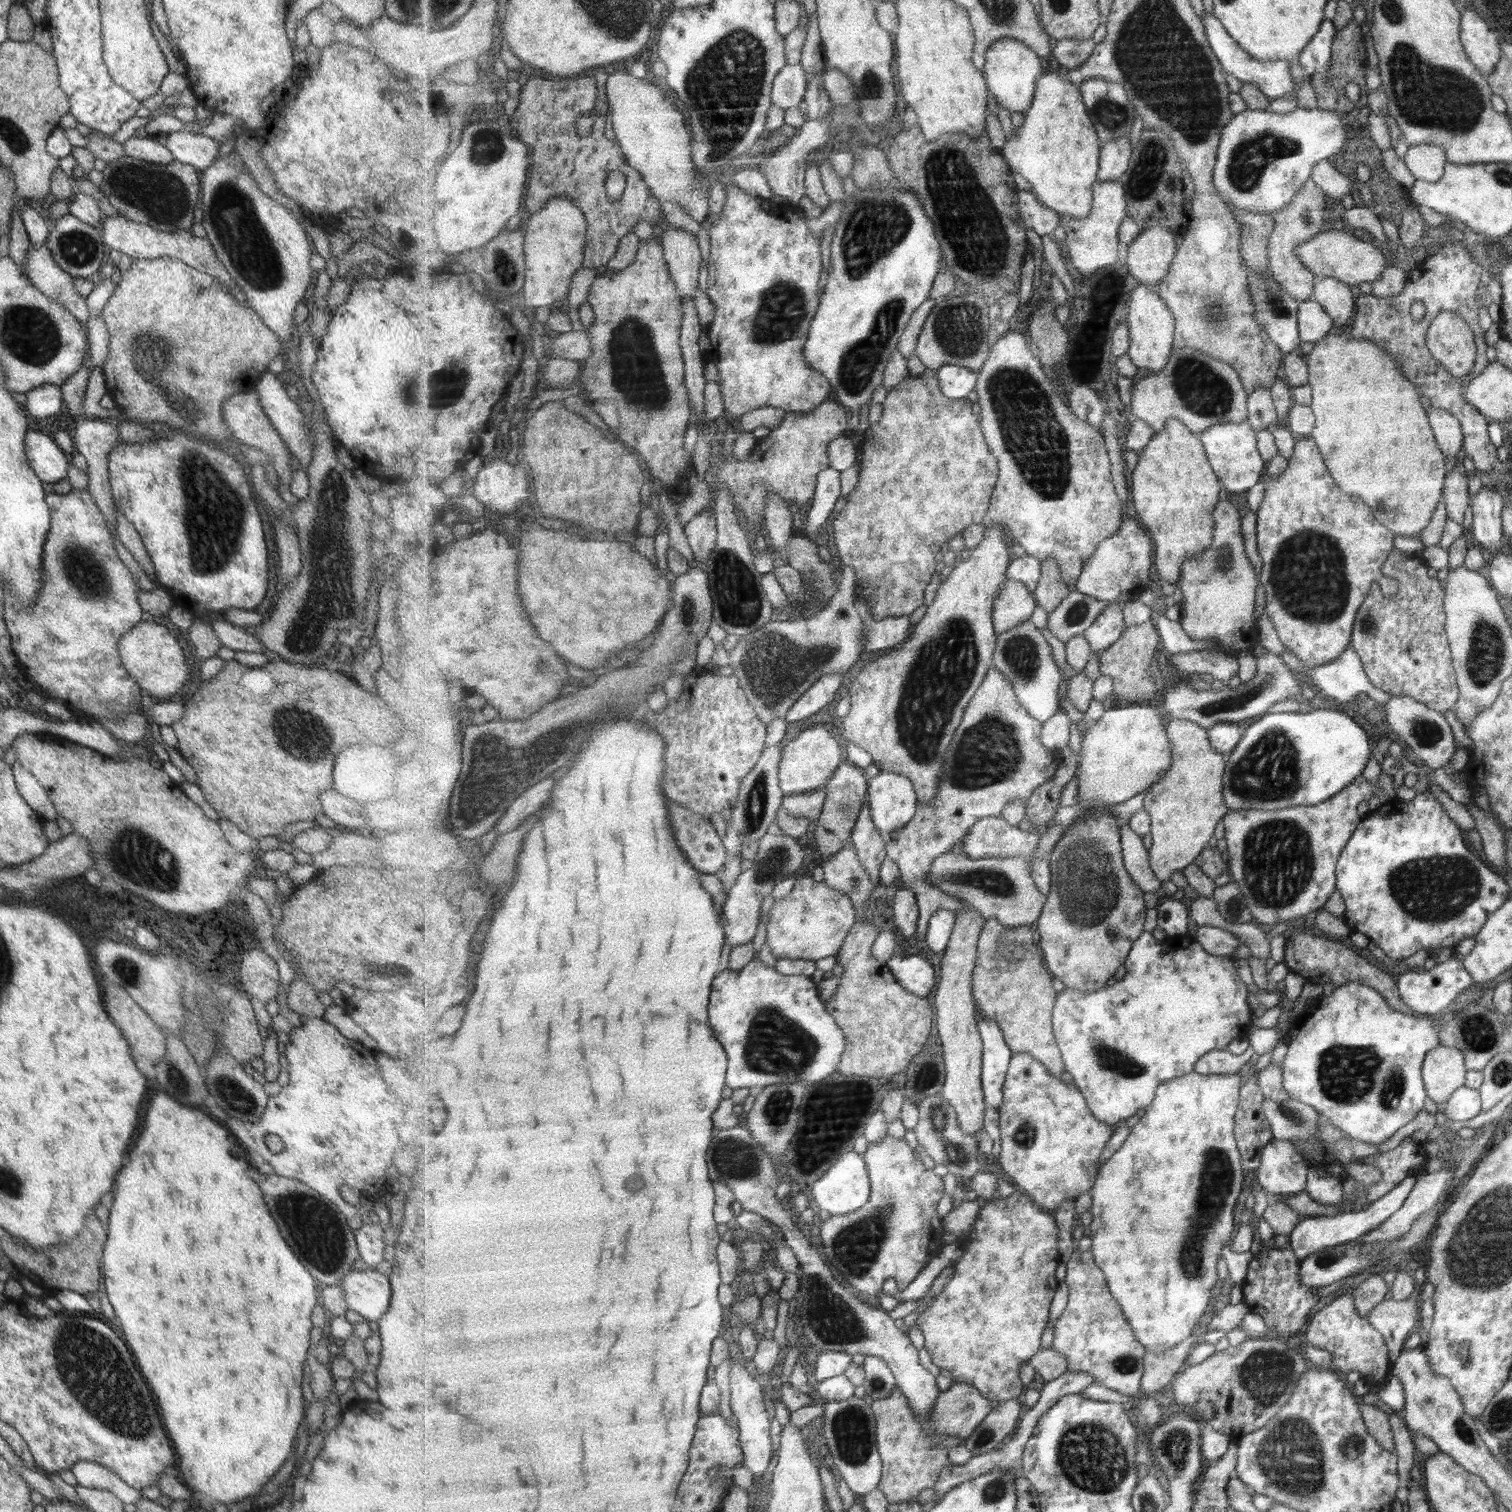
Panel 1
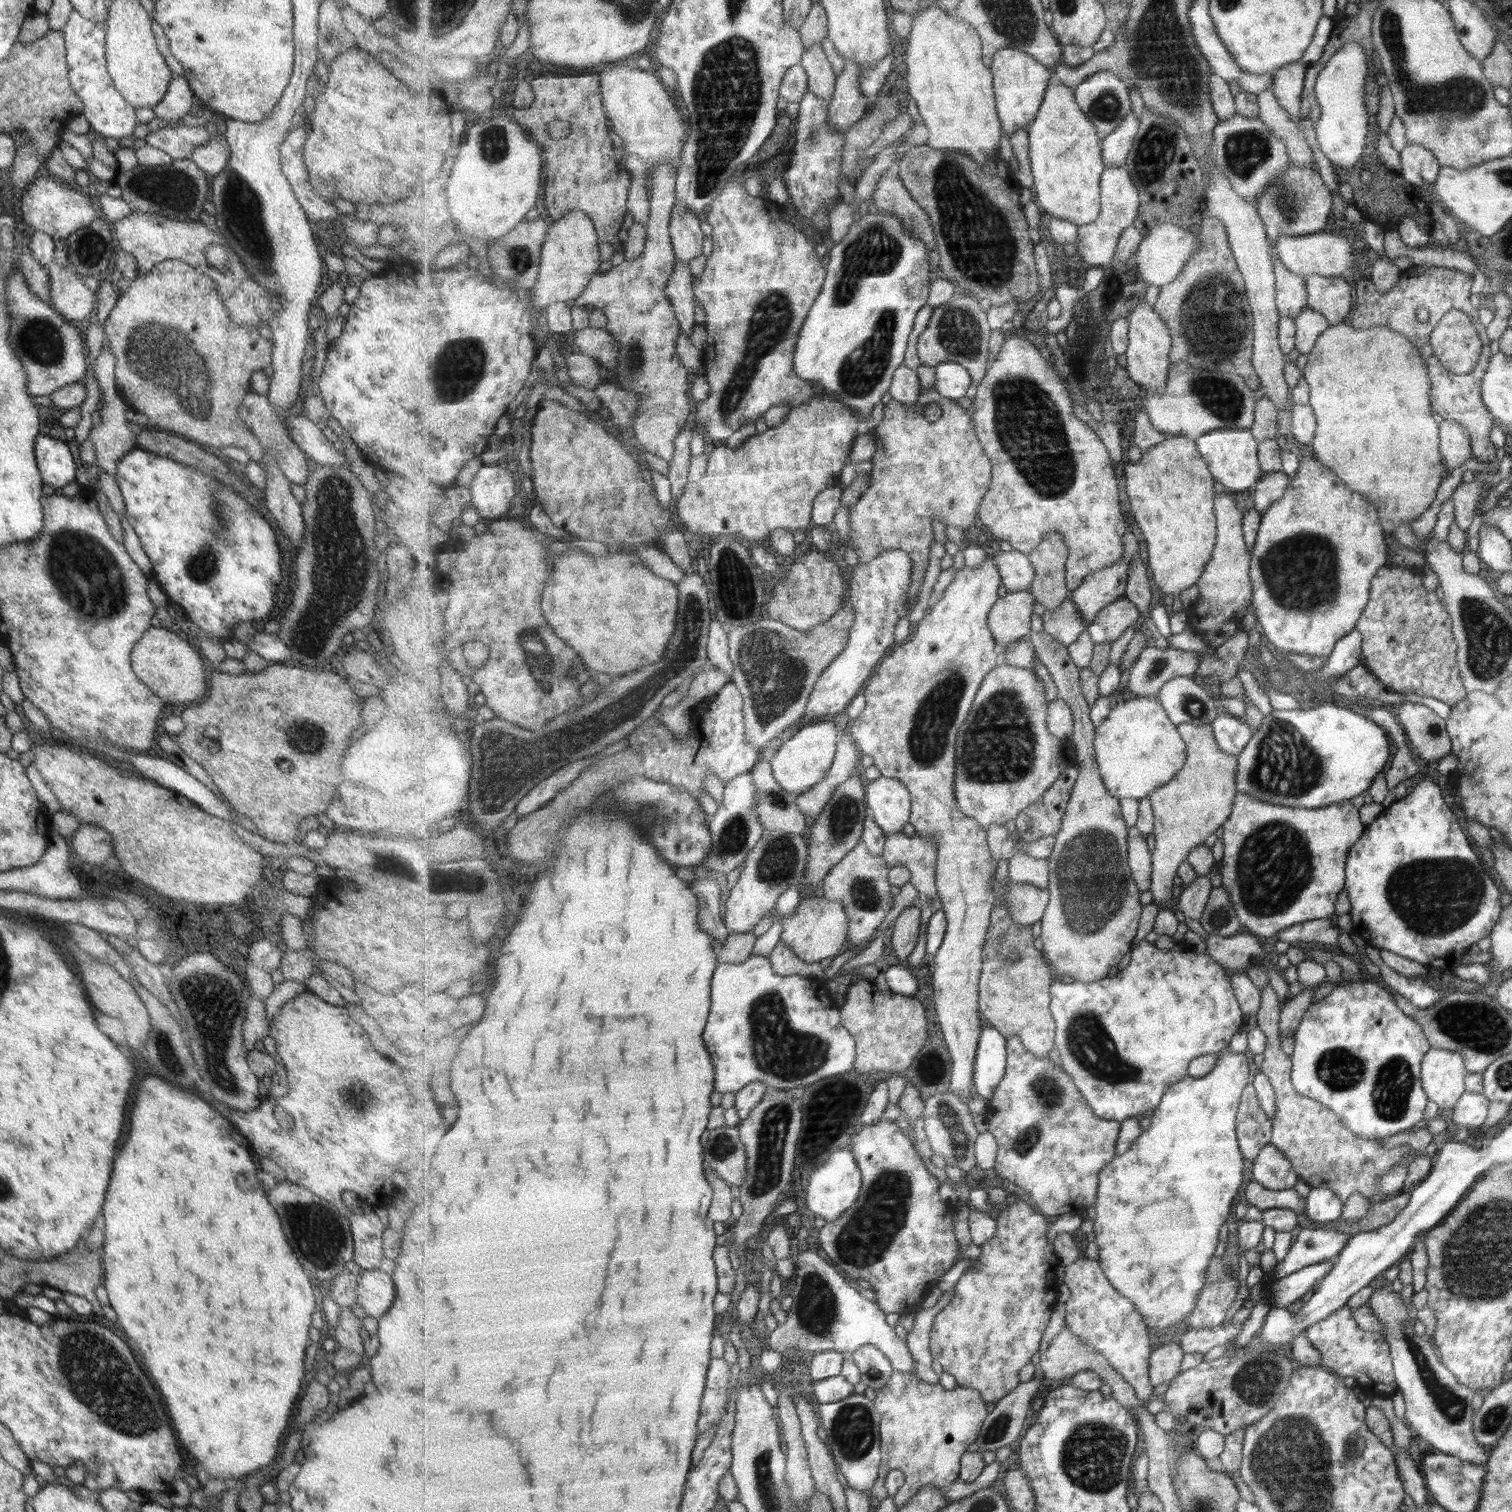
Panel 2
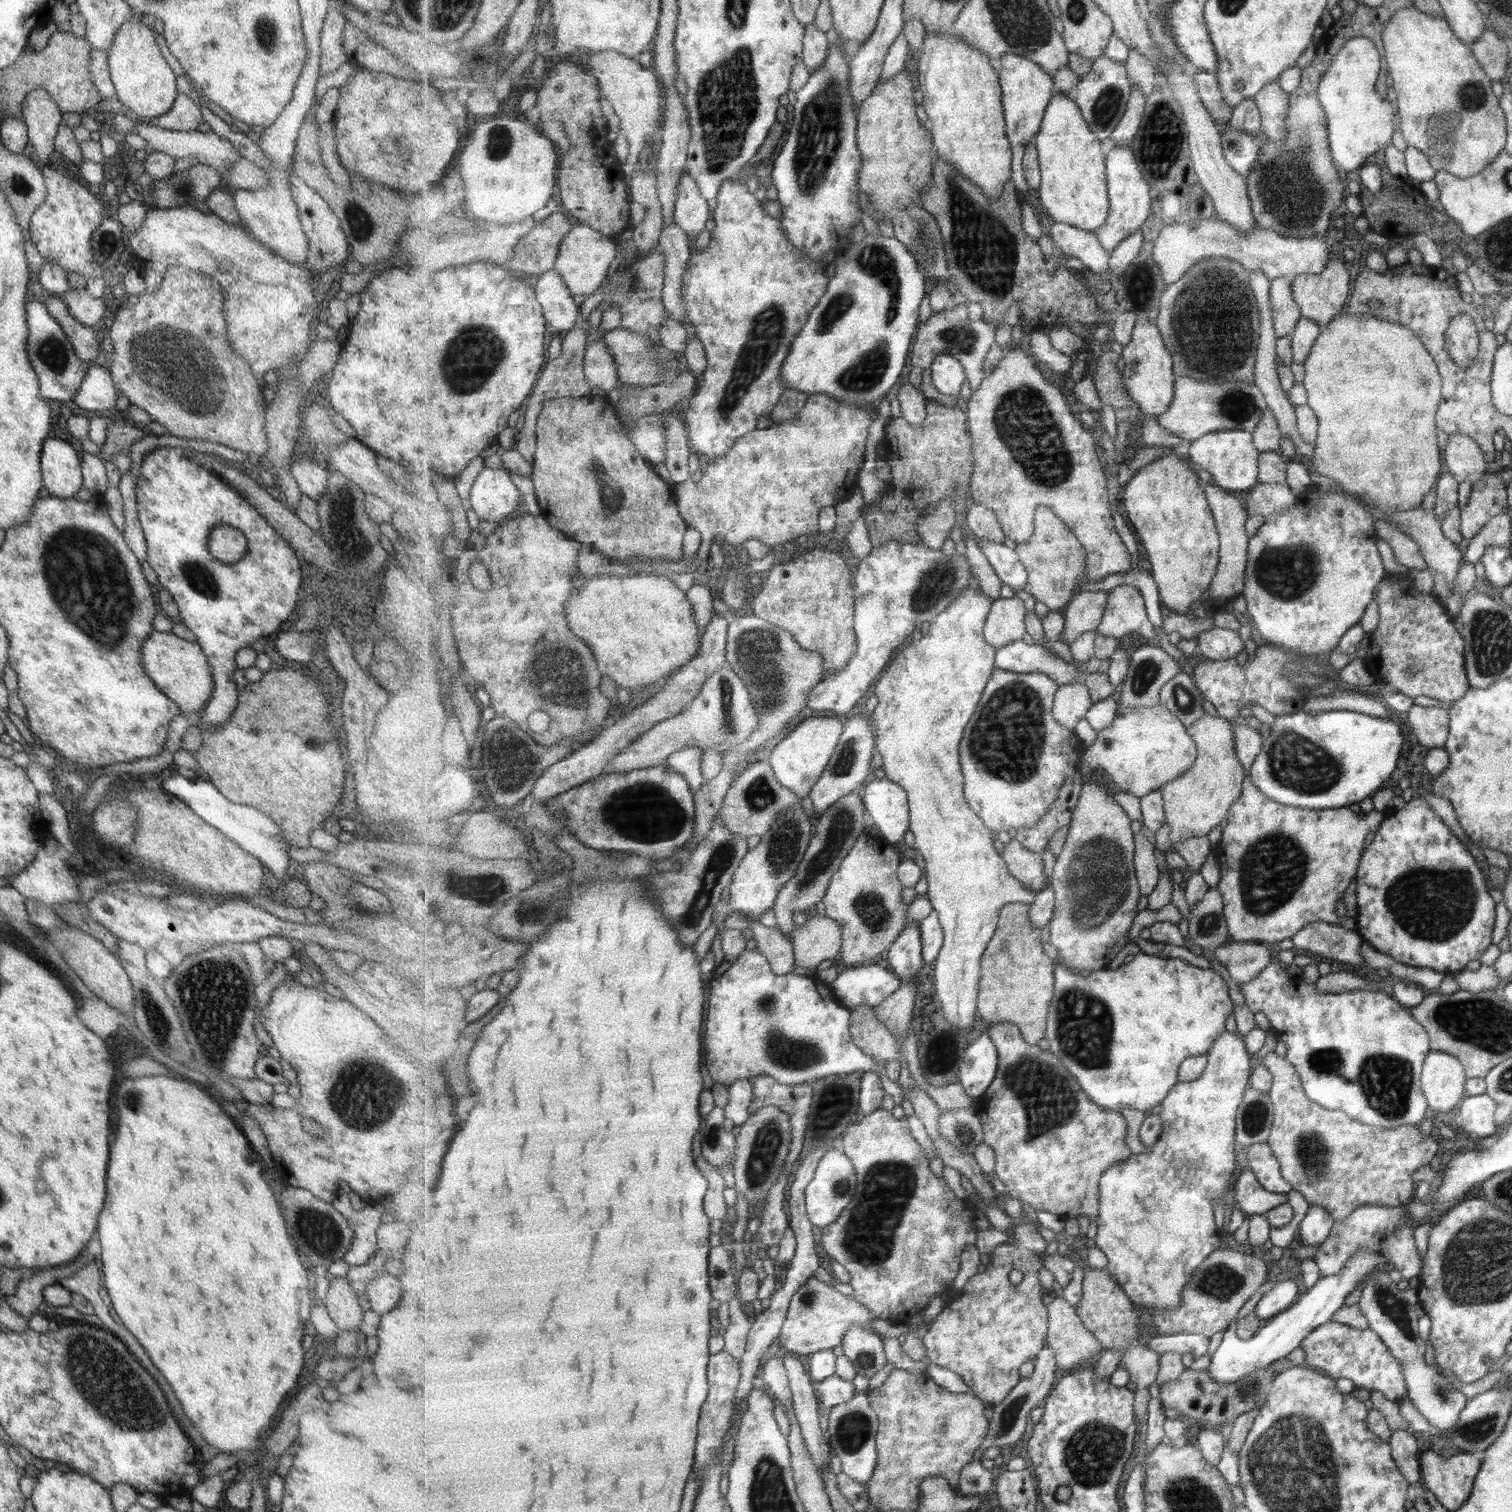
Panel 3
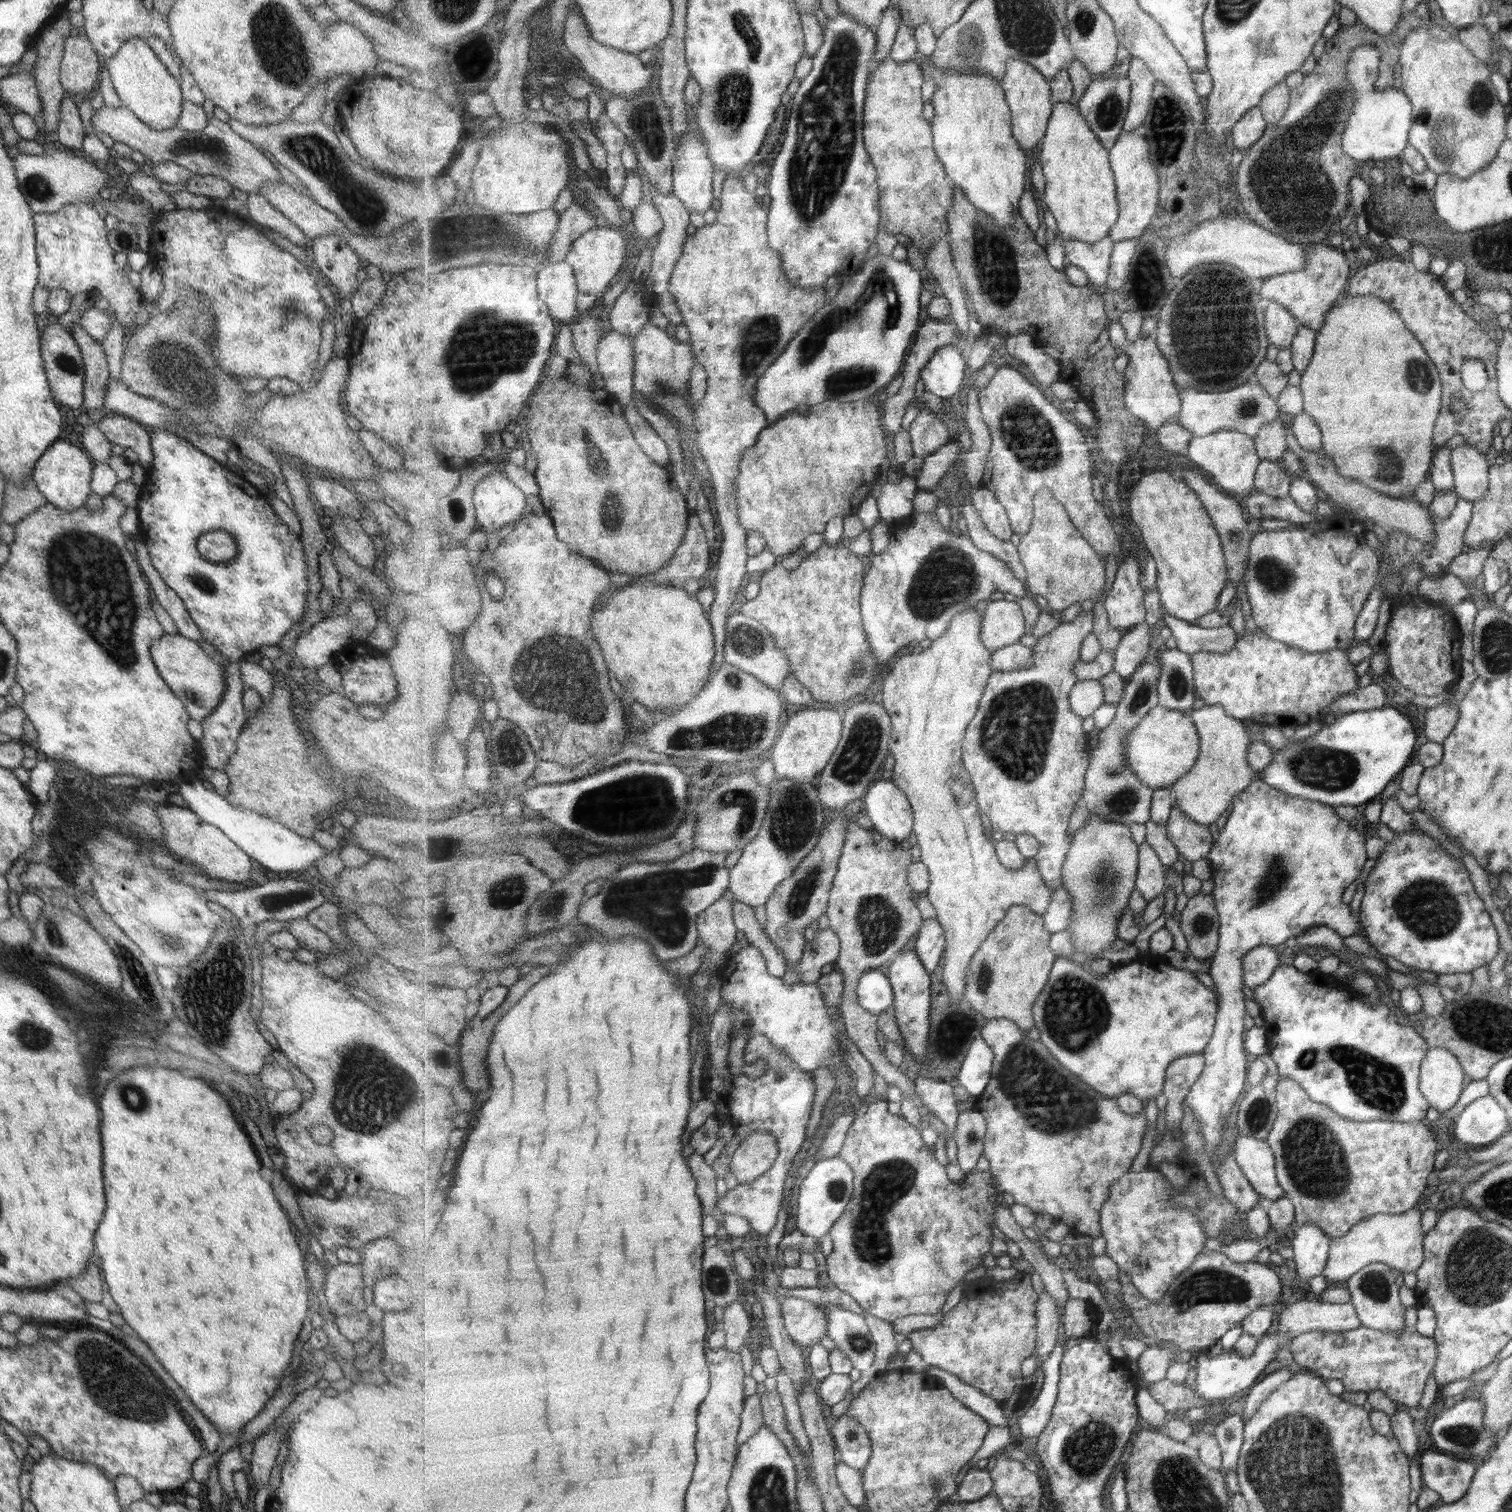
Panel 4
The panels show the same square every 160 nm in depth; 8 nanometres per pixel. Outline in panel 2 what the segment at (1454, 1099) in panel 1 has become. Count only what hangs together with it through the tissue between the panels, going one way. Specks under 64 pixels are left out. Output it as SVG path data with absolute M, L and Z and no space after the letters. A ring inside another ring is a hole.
M1463 1091L1445 1116L1448 1122L1455 1124L1455 1127L1477 1128L1487 1118L1487 1109L1488 1101L1480 1092L1475 1094Z

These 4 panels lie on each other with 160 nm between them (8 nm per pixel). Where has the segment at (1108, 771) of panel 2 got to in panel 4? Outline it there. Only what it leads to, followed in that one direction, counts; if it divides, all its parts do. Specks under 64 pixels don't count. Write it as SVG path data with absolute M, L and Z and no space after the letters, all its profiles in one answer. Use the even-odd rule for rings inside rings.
M1157 705L1124 738L1124 753L1141 782L1155 789L1169 789L1194 768L1200 755L1200 734L1194 719L1180 710Z

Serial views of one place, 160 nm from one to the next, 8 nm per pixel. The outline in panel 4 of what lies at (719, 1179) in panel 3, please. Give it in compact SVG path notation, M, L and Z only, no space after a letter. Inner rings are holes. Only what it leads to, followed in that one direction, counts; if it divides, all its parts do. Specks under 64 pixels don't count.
M694 1152L687 1157L690 1169L698 1179L698 1195L702 1199L702 1208L706 1214L711 1214L718 1206L717 1196L717 1171L705 1162L702 1154Z

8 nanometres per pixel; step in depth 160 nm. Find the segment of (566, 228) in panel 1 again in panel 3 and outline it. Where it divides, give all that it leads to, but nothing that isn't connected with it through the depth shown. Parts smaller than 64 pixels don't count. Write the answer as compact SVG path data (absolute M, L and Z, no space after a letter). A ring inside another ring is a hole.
M575 223L574 227L570 229L569 234L564 236L562 240L560 251L553 269L557 269L559 274L566 280L567 286L573 296L591 296L595 294L604 283L606 278L613 270L618 256L617 239L608 237L602 232L595 230L594 227Z

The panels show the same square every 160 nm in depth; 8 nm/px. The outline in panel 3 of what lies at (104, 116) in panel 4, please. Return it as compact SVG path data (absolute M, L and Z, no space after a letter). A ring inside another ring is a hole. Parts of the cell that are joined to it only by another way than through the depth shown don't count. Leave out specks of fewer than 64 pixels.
M143 119L134 122L133 130L131 131L141 137L147 143L147 151L165 153L174 160L178 158L195 158L199 164L210 166L218 173L224 172L230 164L234 164L241 156L239 152L233 148L233 144L221 136L208 130L200 131L174 131L166 128L161 128L151 123L144 122Z

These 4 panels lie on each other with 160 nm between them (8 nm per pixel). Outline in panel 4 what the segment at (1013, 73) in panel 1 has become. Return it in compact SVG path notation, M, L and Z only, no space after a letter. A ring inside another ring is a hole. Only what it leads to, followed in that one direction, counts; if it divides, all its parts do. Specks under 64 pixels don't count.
M1009 59L1006 64L1006 76L1000 82L1006 91L1006 99L1012 110L1012 130L1023 150L1033 150L1046 138L1051 115L1054 113L1050 80L1029 61Z

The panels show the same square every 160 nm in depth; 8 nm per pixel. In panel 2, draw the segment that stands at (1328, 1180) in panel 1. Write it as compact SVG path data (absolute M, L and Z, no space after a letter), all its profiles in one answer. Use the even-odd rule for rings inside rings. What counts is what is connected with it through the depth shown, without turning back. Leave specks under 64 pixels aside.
M1311 1186L1304 1198L1304 1214L1312 1222L1312 1226L1321 1227L1340 1216L1341 1201L1333 1190L1324 1186Z

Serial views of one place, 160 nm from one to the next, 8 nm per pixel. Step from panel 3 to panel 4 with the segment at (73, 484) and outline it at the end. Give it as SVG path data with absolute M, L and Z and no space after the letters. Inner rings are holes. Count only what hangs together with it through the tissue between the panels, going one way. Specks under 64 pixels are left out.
M57 439L35 462L31 479L37 491L45 497L46 504L52 504L63 512L71 512L85 506L93 467L93 461L83 450L69 442Z

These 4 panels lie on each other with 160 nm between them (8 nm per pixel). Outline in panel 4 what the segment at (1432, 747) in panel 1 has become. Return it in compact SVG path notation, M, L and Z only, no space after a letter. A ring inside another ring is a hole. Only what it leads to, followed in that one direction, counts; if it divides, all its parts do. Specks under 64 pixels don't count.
M1437 705L1425 709L1423 732L1428 741L1441 744L1455 726L1457 705Z

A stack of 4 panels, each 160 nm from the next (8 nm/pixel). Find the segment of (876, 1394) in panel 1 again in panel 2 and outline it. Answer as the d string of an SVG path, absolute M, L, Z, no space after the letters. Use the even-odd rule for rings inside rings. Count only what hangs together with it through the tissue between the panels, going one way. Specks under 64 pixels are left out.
M861 1346L852 1353L854 1361L862 1372L862 1382L865 1386L878 1391L891 1380L894 1372L890 1358L877 1349L877 1346Z

